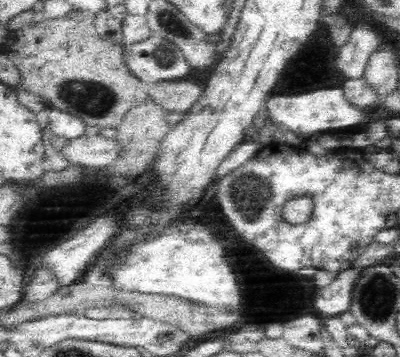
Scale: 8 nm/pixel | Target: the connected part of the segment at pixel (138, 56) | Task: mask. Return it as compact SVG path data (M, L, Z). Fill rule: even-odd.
M156 33L138 42L122 45L130 72L144 84L177 81L190 74L190 65L180 47Z

